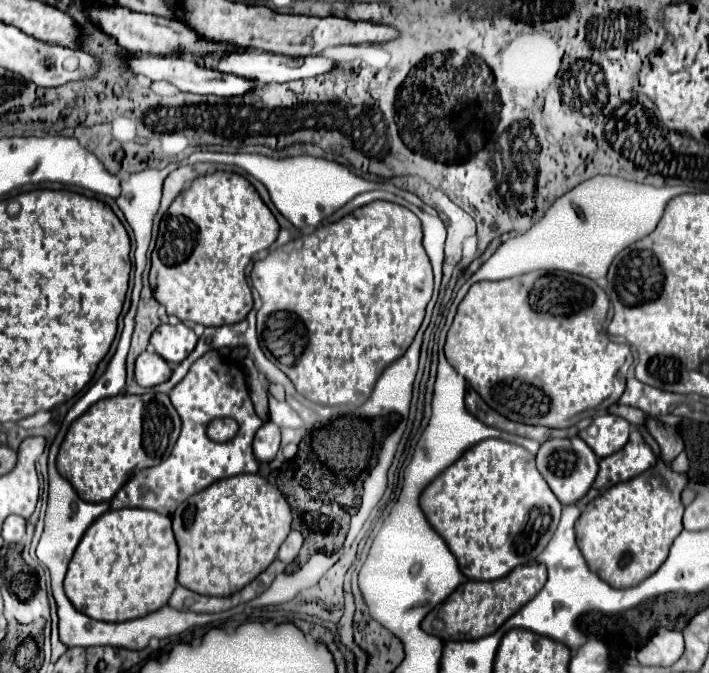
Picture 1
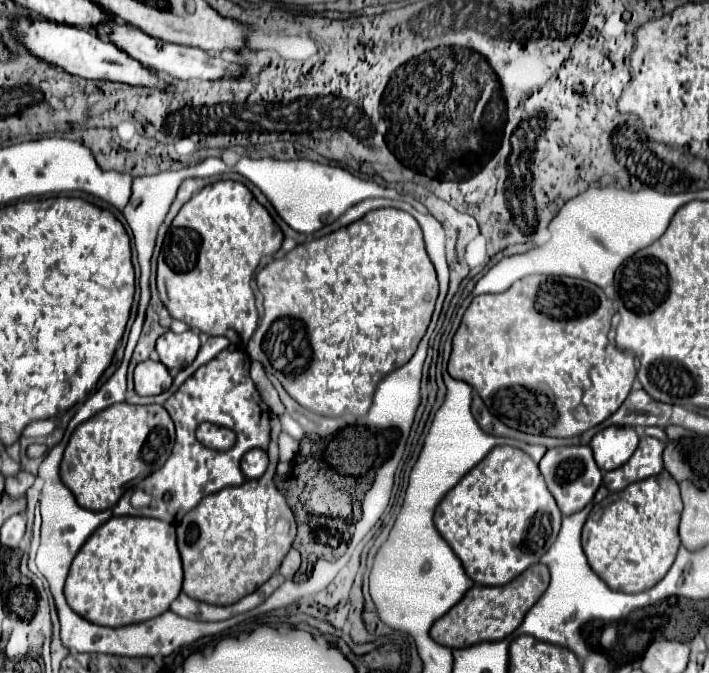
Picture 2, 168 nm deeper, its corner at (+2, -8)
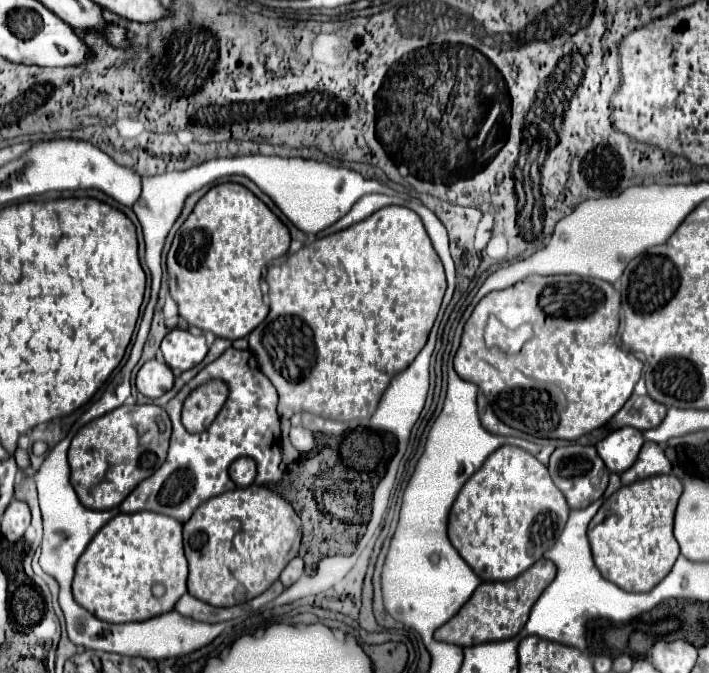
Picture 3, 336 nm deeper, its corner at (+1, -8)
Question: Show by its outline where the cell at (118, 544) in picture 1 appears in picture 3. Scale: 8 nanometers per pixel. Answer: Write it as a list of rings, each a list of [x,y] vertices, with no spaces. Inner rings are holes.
[[[153,511],[119,513],[93,537],[93,541],[79,557],[73,579],[73,597],[83,609],[99,617],[101,621],[107,623],[145,621],[159,613],[171,611],[177,599],[187,591],[185,581],[187,581],[187,559],[183,555],[181,523]],[[157,583],[165,587],[165,593],[161,597],[153,597],[153,585]]]

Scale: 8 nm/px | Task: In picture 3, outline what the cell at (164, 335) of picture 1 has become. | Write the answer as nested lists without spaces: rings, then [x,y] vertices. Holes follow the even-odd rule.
[[[171,329],[161,343],[161,351],[165,363],[171,369],[187,371],[207,355],[207,343],[203,335],[193,335],[191,331],[183,329]]]

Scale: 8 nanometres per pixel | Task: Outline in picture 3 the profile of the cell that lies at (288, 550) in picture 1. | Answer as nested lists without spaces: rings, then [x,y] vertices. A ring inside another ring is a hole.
[[[295,557],[289,561],[289,565],[283,569],[281,573],[281,583],[285,587],[289,587],[291,583],[295,583],[299,577],[303,575],[303,559],[301,557]]]

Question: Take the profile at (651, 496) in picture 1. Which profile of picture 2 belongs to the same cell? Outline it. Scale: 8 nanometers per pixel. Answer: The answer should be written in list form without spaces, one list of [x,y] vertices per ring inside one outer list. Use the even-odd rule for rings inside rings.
[[[662,471],[660,475],[648,477],[644,481],[636,481],[628,485],[624,491],[610,493],[598,505],[594,505],[582,529],[582,547],[590,567],[614,591],[640,593],[654,587],[668,573],[668,569],[676,559],[676,551],[680,547],[680,537],[678,537],[680,513],[682,513],[680,489],[668,471]]]

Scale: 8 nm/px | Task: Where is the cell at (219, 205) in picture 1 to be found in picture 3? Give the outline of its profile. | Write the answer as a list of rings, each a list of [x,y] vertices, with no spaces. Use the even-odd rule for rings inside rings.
[[[219,183],[211,187],[175,233],[171,249],[167,253],[167,273],[177,281],[177,305],[179,315],[201,331],[211,331],[217,337],[241,339],[247,337],[269,313],[263,303],[259,279],[267,261],[281,257],[289,249],[289,231],[279,217],[247,187],[239,183]]]

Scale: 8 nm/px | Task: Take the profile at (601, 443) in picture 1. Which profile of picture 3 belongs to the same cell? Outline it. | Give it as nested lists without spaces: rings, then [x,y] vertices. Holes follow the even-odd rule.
[[[621,427],[611,431],[595,447],[611,473],[623,473],[639,455],[639,449],[643,447],[643,433],[635,427]]]

